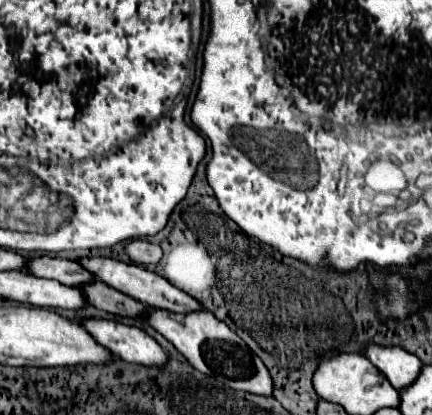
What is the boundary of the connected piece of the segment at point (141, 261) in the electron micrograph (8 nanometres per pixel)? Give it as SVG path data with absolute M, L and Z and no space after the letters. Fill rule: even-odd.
M132 239L130 243L126 243L124 253L132 259L132 263L136 265L150 265L150 263L158 263L162 257L162 249L160 245L154 245L150 241L144 239Z

